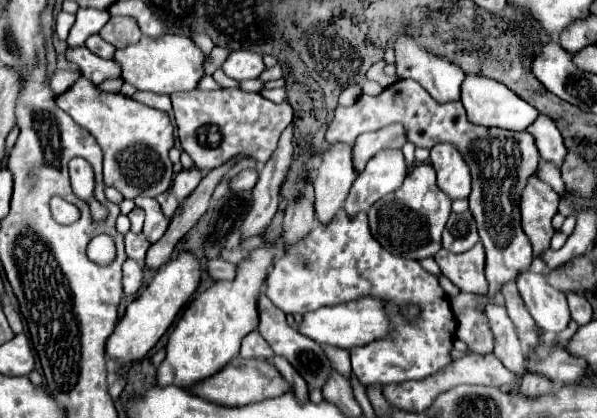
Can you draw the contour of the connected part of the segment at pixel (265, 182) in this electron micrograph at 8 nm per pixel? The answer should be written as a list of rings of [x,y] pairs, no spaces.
[[[291,122],[291,126],[287,126],[283,130],[277,150],[259,170],[257,186],[253,186],[253,190],[251,190],[253,206],[241,226],[241,232],[243,232],[241,240],[247,236],[253,236],[253,234],[263,234],[263,230],[269,226],[269,222],[277,210],[277,204],[281,200],[279,190],[281,190],[281,184],[285,182],[289,166],[293,162],[293,128],[295,128],[295,122]]]

